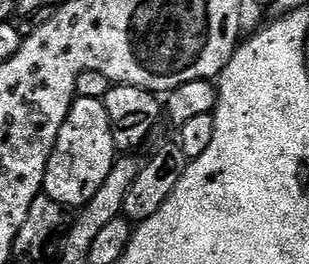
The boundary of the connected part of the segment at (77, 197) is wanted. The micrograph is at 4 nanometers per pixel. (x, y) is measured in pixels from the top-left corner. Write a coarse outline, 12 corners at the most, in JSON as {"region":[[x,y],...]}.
{"region":[[78,96],[43,192],[66,210],[95,199],[118,156],[104,100]]}

